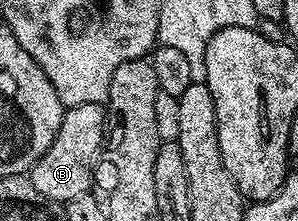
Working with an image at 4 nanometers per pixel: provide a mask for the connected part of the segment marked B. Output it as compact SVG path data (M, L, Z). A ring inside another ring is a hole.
M101 103L66 107L62 124L48 149L28 172L30 184L36 193L44 193L46 199L64 205L72 197L80 197L91 190L94 181L94 162L103 149L108 130L108 111Z

